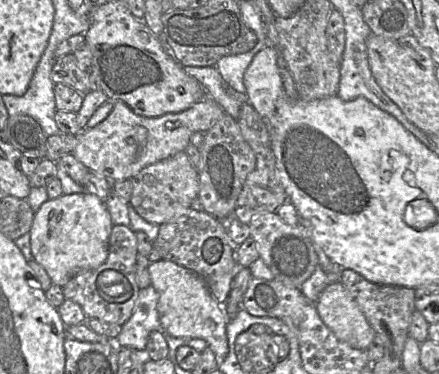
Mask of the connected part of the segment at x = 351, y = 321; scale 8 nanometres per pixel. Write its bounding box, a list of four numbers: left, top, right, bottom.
[315,280,376,349]

